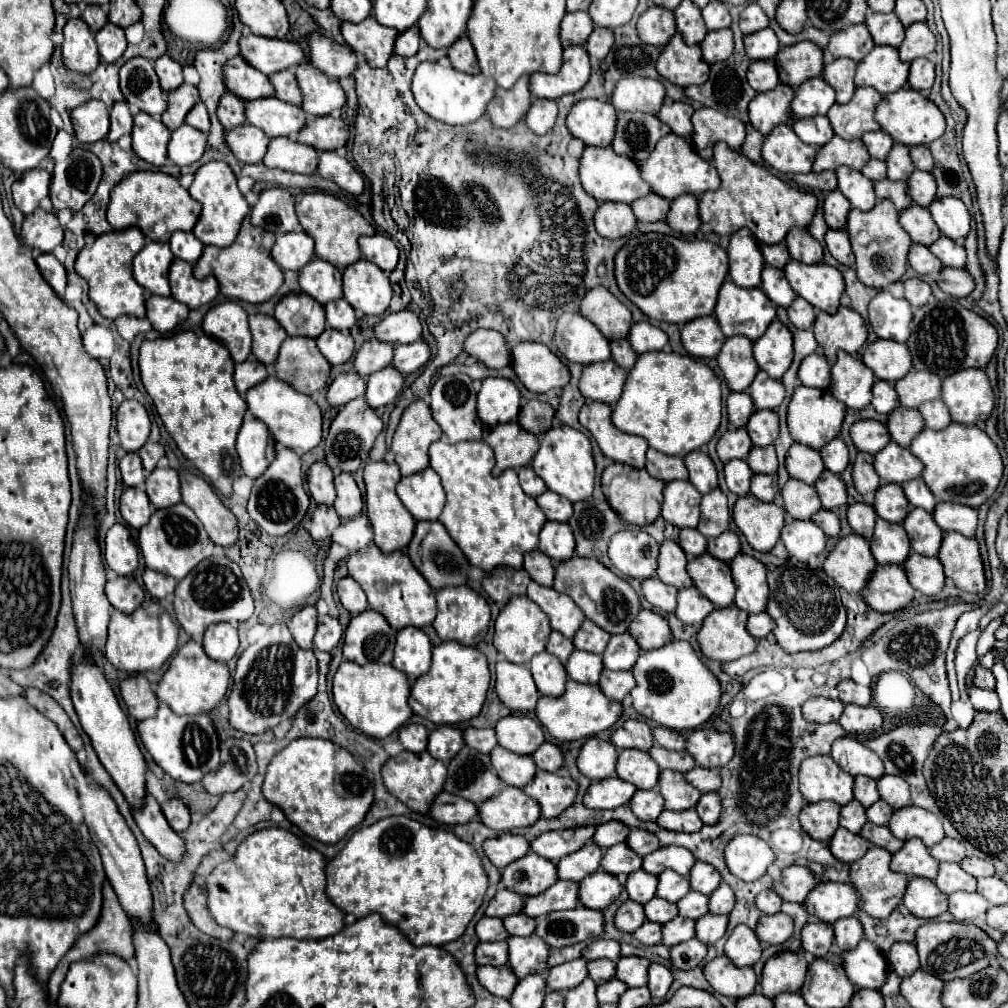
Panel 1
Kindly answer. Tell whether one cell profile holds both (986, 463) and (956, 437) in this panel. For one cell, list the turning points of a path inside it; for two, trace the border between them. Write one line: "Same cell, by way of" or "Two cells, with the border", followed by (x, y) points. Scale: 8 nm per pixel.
Same cell, by way of (971, 450)

